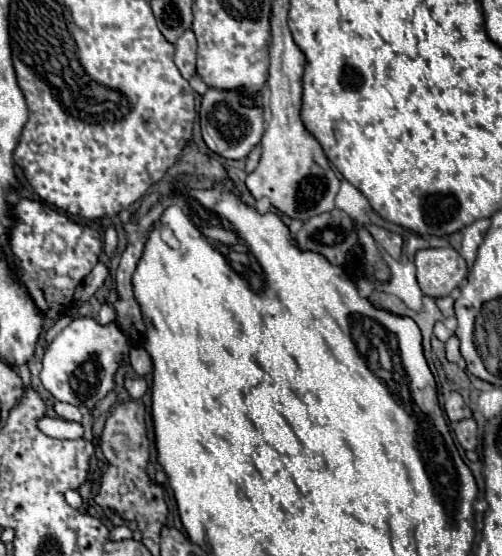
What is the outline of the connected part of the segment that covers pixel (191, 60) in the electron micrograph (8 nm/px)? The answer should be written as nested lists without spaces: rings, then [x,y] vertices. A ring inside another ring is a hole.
[[[185,31],[185,35],[175,43],[175,65],[185,79],[191,79],[195,75],[195,53],[197,53],[195,35],[193,31]]]

